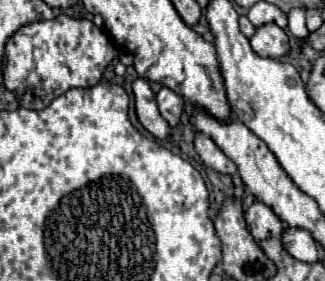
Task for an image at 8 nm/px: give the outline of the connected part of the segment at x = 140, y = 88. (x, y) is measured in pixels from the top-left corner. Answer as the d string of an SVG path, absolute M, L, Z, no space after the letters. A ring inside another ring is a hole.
M137 78L133 82L133 94L135 94L135 110L139 116L139 122L145 126L147 132L151 132L159 140L169 140L171 126L167 120L159 114L155 94L149 88L149 82L145 78Z

